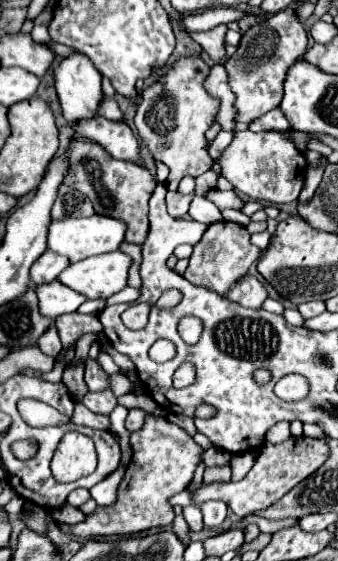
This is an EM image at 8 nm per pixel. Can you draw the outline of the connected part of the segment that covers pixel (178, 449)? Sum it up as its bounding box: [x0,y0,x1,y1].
[72,415,202,537]

